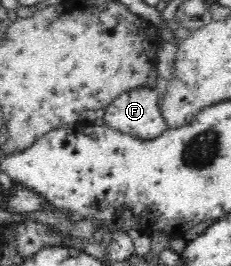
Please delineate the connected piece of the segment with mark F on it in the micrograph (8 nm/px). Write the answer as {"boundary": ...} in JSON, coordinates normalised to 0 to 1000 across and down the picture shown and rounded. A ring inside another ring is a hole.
{"boundary":[[[563,327],[429,429],[429,455],[571,515],[671,526],[732,481],[697,417],[697,327]]]}

